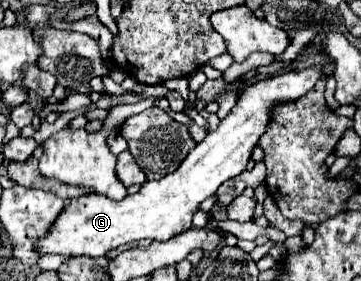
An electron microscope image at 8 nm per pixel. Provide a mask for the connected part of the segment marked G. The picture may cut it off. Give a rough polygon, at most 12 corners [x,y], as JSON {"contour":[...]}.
{"contour":[[321,67],[249,85],[177,171],[71,199],[35,249],[101,257],[191,229],[245,169],[275,105]]}

